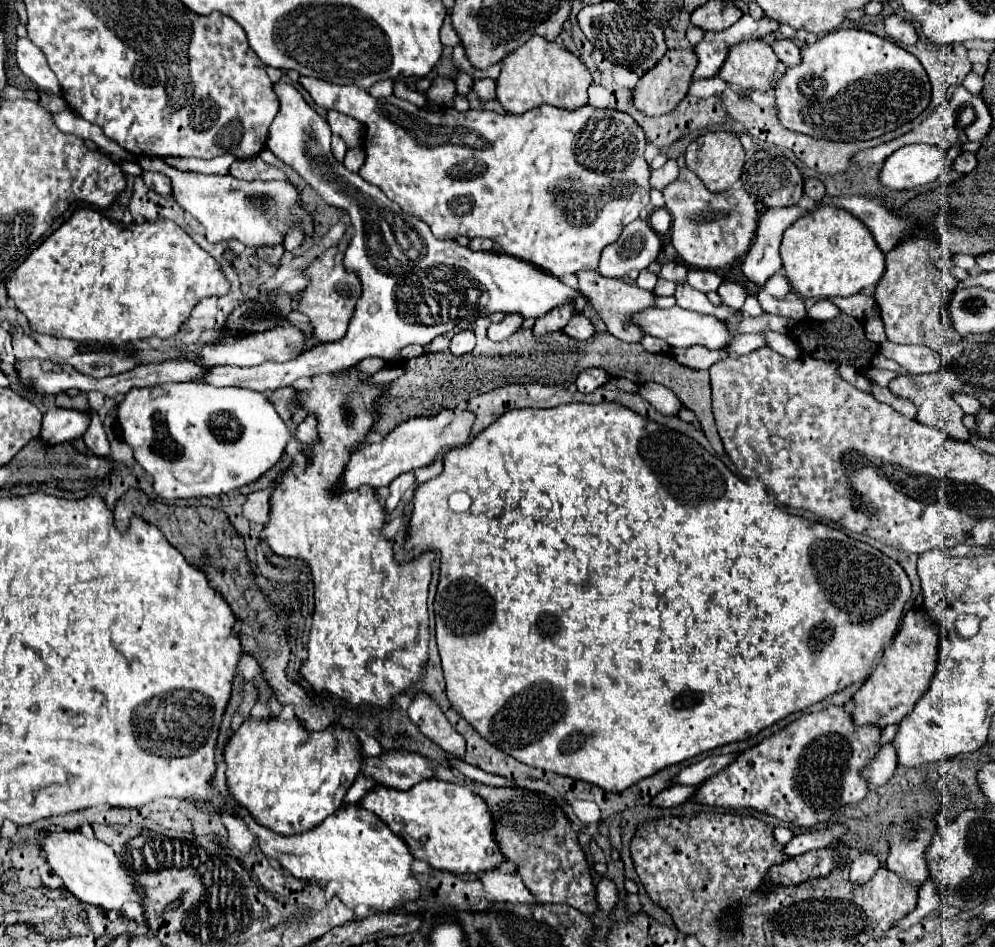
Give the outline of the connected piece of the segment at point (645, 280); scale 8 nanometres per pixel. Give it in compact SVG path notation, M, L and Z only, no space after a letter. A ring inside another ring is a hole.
M644 269L644 271L640 273L640 277L636 279L636 285L642 287L642 289L646 289L646 291L654 291L654 287L656 287L656 279L658 279L658 277L656 277L654 273L650 273L650 271Z

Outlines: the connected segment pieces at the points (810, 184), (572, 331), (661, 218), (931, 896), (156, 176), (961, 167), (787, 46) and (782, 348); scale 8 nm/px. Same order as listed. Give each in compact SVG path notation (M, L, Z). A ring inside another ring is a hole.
M806 179L806 181L804 181L804 193L806 193L810 199L820 201L820 199L826 195L826 187L824 187L824 183L818 181L818 179Z
M574 315L570 319L570 323L564 327L564 333L572 339L578 339L578 341L586 341L592 333L594 333L594 325L592 321L588 321L584 315Z
M656 209L650 215L650 225L658 235L666 235L670 229L670 213L666 209Z
M932 879L926 881L926 885L922 885L920 893L918 893L918 907L914 913L906 915L904 919L900 919L894 927L896 929L908 929L912 925L916 925L918 921L922 921L926 915L930 915L932 911L936 911L940 907L940 895L938 895L938 883L934 883Z
M144 171L142 175L144 183L154 189L158 195L162 197L172 197L172 185L170 185L170 177L166 177L164 173L150 173L150 171Z
M960 153L960 157L954 161L952 165L958 173L970 173L974 167L976 167L976 157L972 153Z
M778 39L774 45L772 45L774 53L778 55L778 59L786 65L786 67L794 67L800 63L800 47L792 41L792 39Z
M764 329L762 335L766 337L766 343L770 349L778 351L784 357L800 357L800 349L798 345L794 345L794 341L790 341L790 337L786 337L784 333L776 333L776 331L768 331Z

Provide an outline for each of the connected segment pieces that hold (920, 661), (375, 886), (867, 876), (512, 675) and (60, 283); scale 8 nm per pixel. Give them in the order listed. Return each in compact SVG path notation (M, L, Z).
M910 609L904 617L904 623L880 657L880 663L874 667L866 683L854 693L854 725L874 725L886 727L900 723L916 705L918 697L928 689L930 677L934 675L934 665L938 663L938 629L926 621L920 609Z
M356 803L348 807L342 805L342 809L336 815L330 815L322 825L318 825L318 829L294 837L282 837L254 823L244 809L234 813L240 813L248 827L256 833L258 847L266 857L278 861L296 879L316 881L322 889L326 883L336 881L340 885L336 897L350 909L364 905L370 911L384 913L420 897L420 883L412 873L414 857L410 855L408 845L372 811L360 809Z
M862 853L856 861L850 863L850 883L866 885L874 877L878 867L880 867L880 863L878 863L878 859L874 855Z
M568 403L568 405L558 405L552 409L514 409L514 413L504 413L502 417L498 417L494 421L494 425L486 427L470 443L446 451L444 453L444 471L438 477L430 479L422 485L416 485L410 501L412 501L414 509L412 509L410 523L408 523L405 548L438 547L438 551L440 551L442 573L440 573L440 585L438 585L436 605L434 605L436 641L438 641L440 659L442 659L448 699L454 705L454 709L458 711L458 715L462 715L476 729L476 733L480 737L484 737L488 743L492 743L506 755L514 757L516 761L526 763L530 767L538 767L544 771L552 771L558 775L566 775L572 779L580 779L580 781L598 785L600 789L610 791L610 793L620 793L620 791L628 789L630 785L634 785L636 781L658 773L660 769L664 769L668 765L676 765L680 761L686 761L704 751L712 751L726 743L750 739L750 737L758 735L762 729L778 723L786 715L804 711L810 705L820 703L826 697L846 689L848 685L864 681L868 677L878 653L882 651L882 647L888 645L890 639L896 635L898 625L904 615L904 605L910 599L908 575L896 561L892 561L890 557L886 557L884 553L880 553L878 549L874 549L866 543L854 541L852 537L848 537L846 533L842 533L838 529L826 527L816 521L808 521L798 515L790 515L774 501L774 495L762 485L762 481L750 479L750 483L748 483L748 481L732 475L732 471L720 459L716 459L706 449L696 445L690 437L686 437L678 431L672 431L668 427L662 427L654 421L648 421L618 403L598 403L598 405Z
M78 209L26 257L8 279L6 291L16 309L26 315L32 331L72 341L104 343L115 339L148 339L154 335L160 339L172 337L190 317L190 311L200 299L226 295L230 283L222 275L218 263L172 221L158 219L138 225L122 225L112 223L98 211Z

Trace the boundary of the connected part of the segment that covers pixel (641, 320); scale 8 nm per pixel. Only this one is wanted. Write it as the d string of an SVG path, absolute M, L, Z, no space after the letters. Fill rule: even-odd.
M674 305L670 309L660 309L660 307L642 309L642 311L634 313L630 317L630 321L638 329L642 329L644 335L658 337L658 339L666 341L674 349L686 349L686 347L692 347L692 345L704 345L708 349L718 349L720 351L726 345L726 341L730 341L730 337L732 337L720 319L706 317L702 313L694 313L694 311L688 311L688 309L682 309L678 305Z

